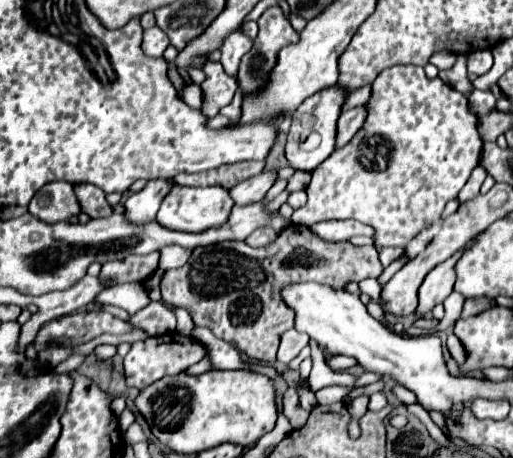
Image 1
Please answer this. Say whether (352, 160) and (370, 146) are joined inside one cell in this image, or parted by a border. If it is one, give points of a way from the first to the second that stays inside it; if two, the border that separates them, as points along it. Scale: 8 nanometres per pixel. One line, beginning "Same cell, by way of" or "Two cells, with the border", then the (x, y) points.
Same cell, by way of (360, 153)

